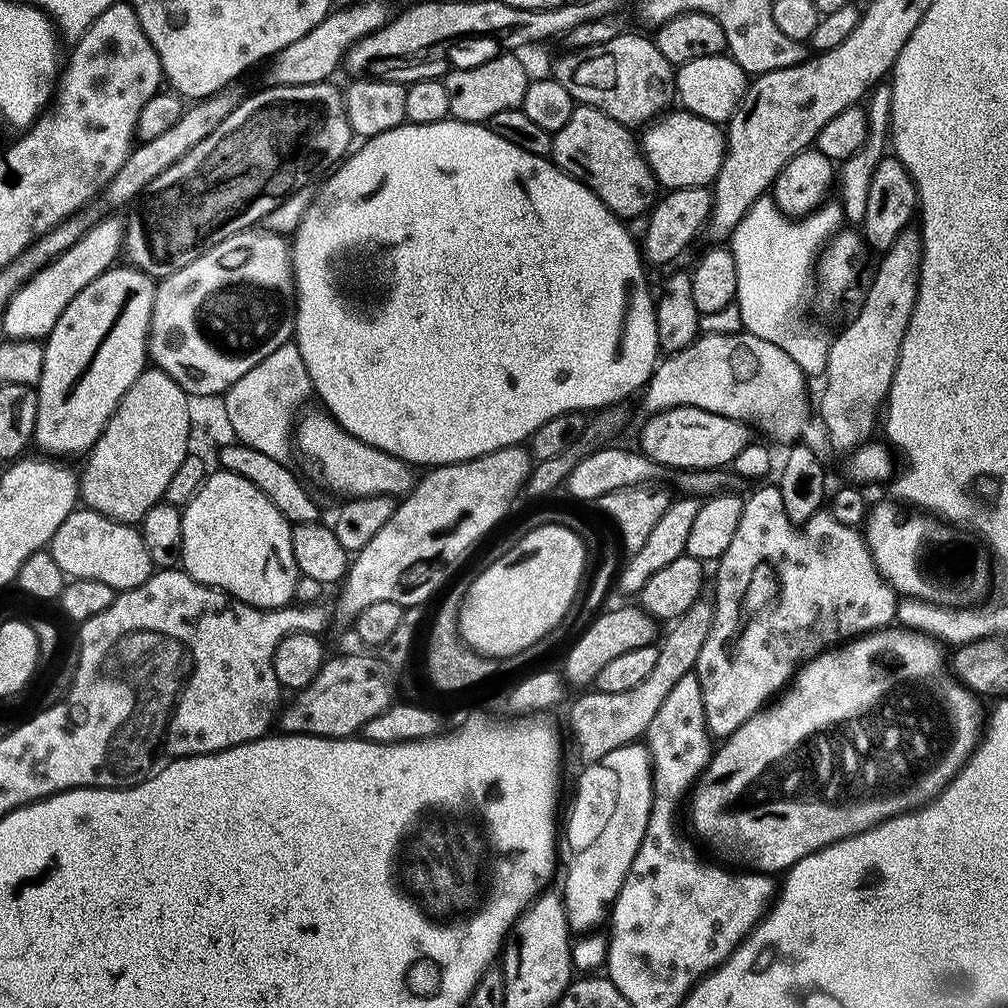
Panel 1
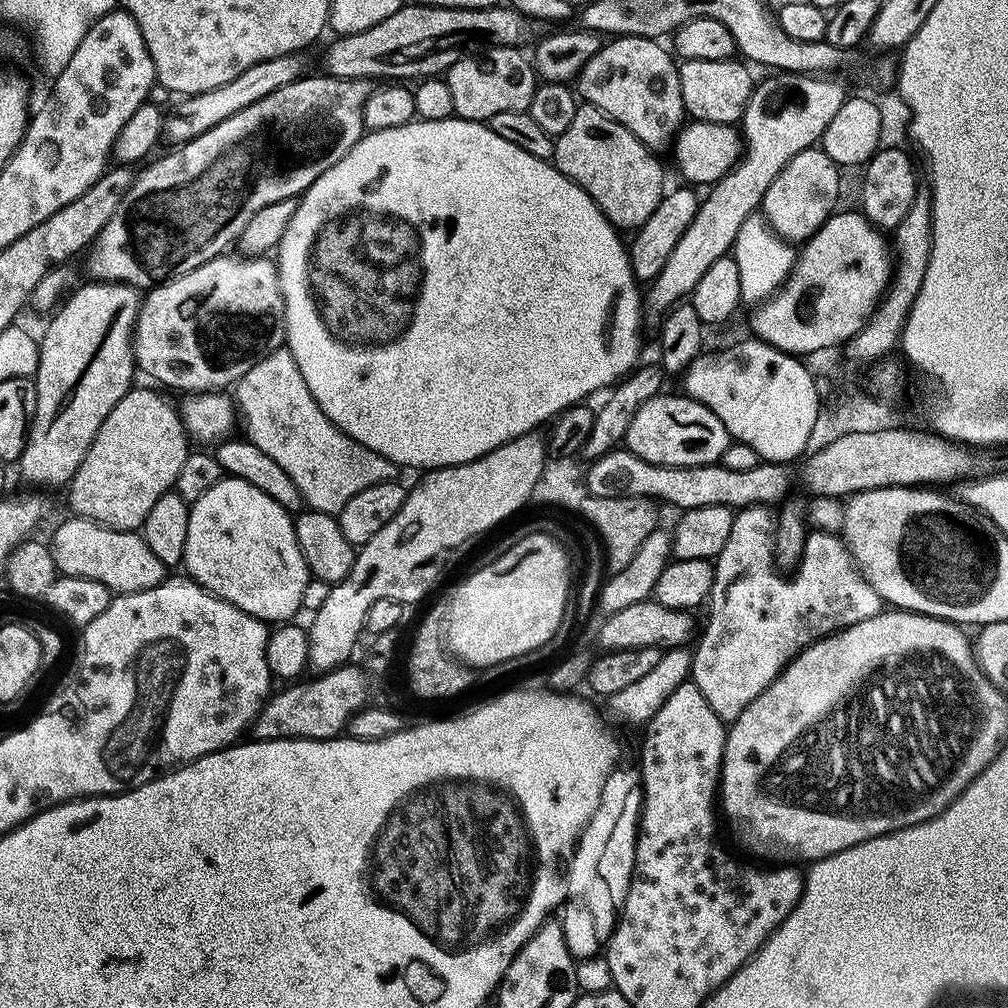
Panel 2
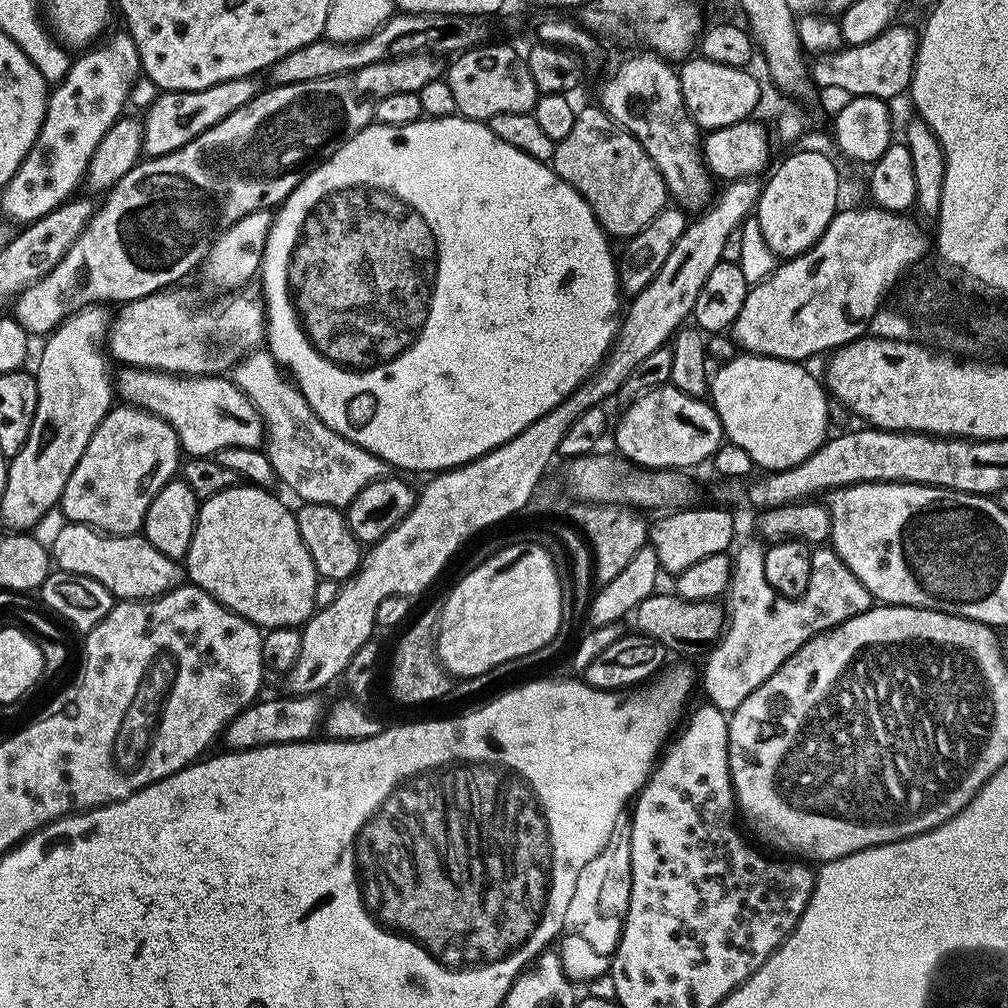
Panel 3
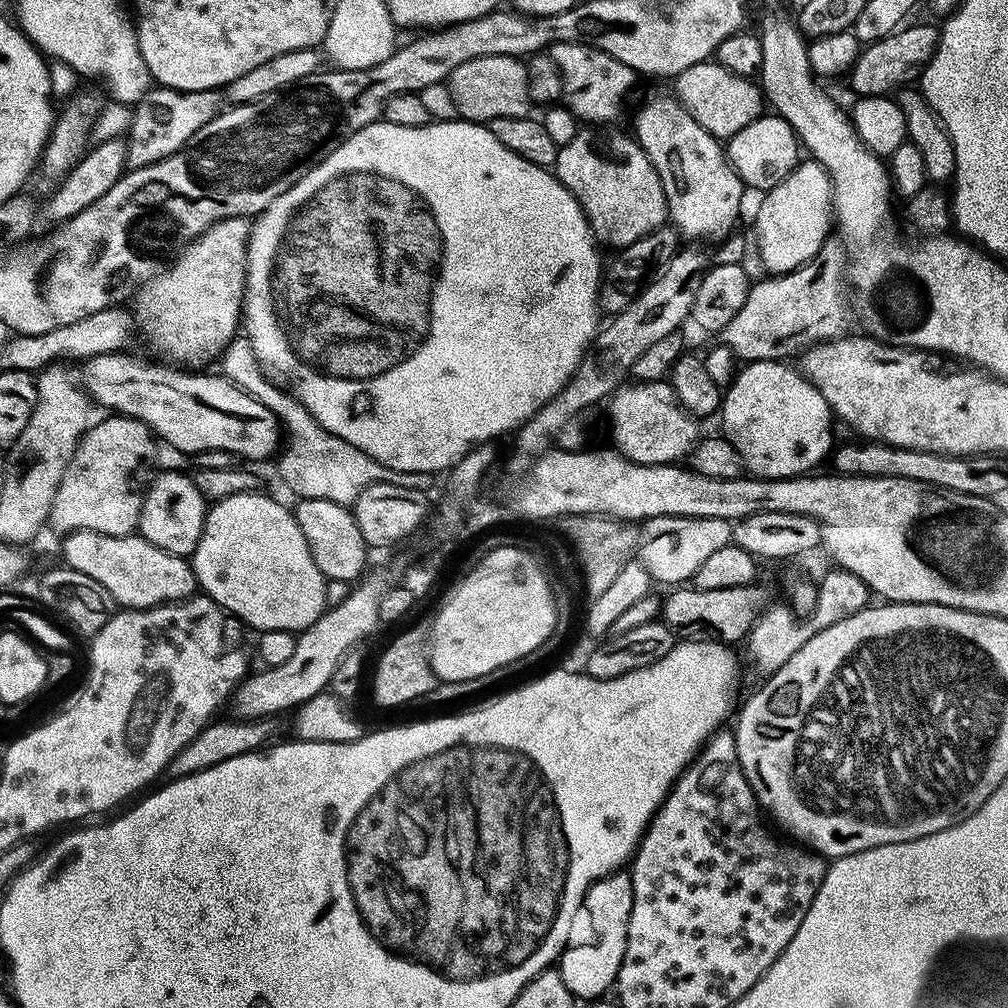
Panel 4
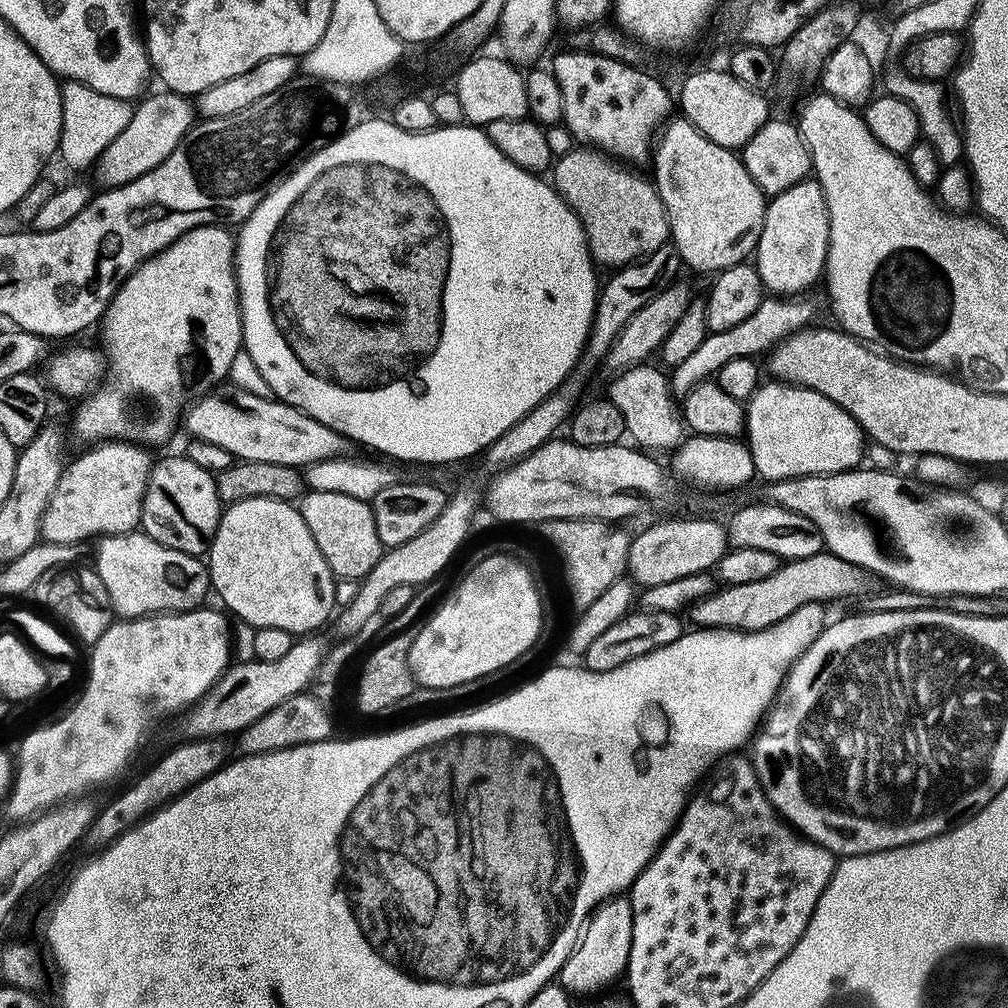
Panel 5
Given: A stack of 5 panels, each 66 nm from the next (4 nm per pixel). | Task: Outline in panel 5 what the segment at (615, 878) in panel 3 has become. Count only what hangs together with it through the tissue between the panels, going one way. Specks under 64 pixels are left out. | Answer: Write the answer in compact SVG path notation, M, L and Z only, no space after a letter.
M624 896L611 897L591 915L577 948L563 964L558 983L569 995L592 994L610 985L627 971L633 937L633 908Z

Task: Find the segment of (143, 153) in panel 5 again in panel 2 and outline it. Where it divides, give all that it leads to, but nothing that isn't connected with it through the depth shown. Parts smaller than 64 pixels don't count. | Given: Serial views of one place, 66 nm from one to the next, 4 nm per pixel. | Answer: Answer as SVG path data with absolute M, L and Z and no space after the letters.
M291 52L278 58L270 58L266 62L258 62L254 66L242 70L242 74L238 74L238 78L234 78L234 82L226 82L226 86L218 86L209 92L199 92L196 96L181 99L179 101L181 104L172 113L169 111L165 115L163 135L167 139L168 137L172 139L173 145L179 146L185 140L193 140L198 134L218 126L218 122L238 114L238 110L246 110L246 106L258 102L258 98L266 98L266 94L299 80L306 72L300 58L297 53Z

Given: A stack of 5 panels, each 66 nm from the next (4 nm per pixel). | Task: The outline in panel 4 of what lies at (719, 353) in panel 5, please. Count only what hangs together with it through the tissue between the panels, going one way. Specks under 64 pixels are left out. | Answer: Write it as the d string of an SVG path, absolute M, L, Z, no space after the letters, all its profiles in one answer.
M829 238L824 241L818 254L810 262L806 262L798 270L773 275L772 280L760 278L749 287L748 297L742 310L734 314L728 325L722 326L718 340L723 347L732 351L740 362L754 360L779 360L795 357L803 353L805 348L820 344L824 340L837 340L849 331L848 323L854 320L854 308L848 305L850 300L850 257L847 247L840 238Z

